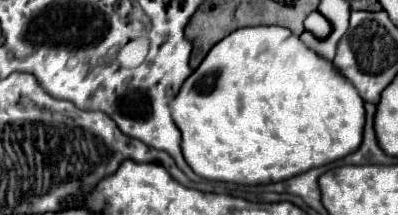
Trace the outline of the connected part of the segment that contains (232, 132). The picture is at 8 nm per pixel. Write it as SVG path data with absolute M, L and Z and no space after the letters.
M261 25L261 27L247 27L237 29L231 35L227 35L223 41L219 41L203 59L203 63L193 71L193 75L183 83L179 95L171 103L173 121L177 123L181 135L183 135L183 157L187 159L193 173L199 177L211 179L211 181L225 181L225 183L237 183L237 185L267 185L291 179L295 175L301 175L309 169L329 165L333 161L339 161L351 153L355 153L361 147L363 141L363 127L365 127L365 103L361 95L351 87L345 75L341 75L339 69L333 67L333 63L321 55L317 55L313 49L305 47L305 43L293 35L285 27L275 25Z

